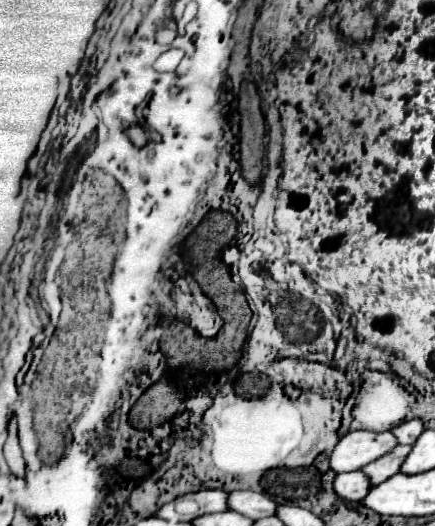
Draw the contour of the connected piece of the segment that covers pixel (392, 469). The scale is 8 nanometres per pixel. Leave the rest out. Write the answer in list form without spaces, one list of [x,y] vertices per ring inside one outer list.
[[[397,446],[397,450],[393,450],[393,454],[385,454],[385,458],[377,458],[377,462],[371,462],[369,466],[365,466],[363,472],[369,474],[371,482],[381,484],[387,478],[401,472],[401,466],[403,466],[405,458],[409,456],[409,452],[411,452],[411,446]]]

